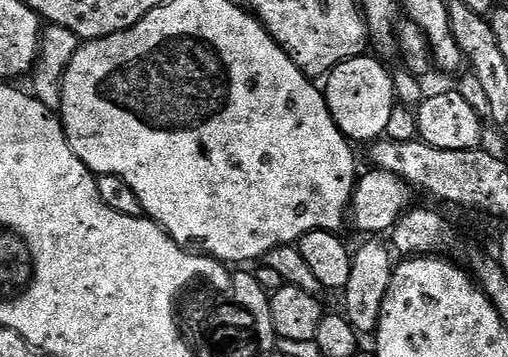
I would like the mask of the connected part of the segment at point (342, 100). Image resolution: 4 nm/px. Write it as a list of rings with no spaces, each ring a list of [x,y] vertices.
[[[369,57],[352,58],[339,64],[323,82],[325,102],[329,105],[335,124],[354,143],[372,144],[378,141],[385,133],[395,105],[391,70],[379,59]]]

